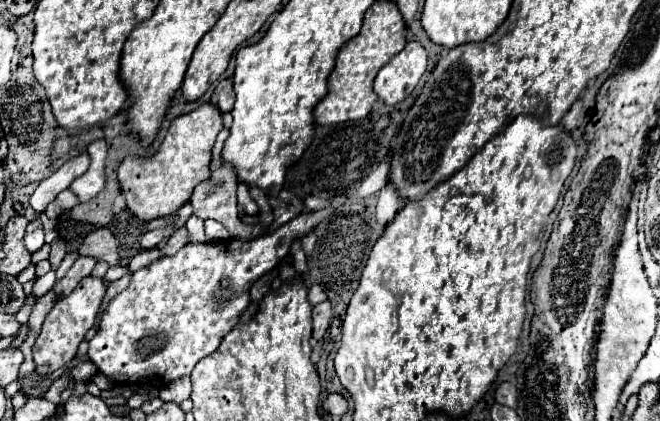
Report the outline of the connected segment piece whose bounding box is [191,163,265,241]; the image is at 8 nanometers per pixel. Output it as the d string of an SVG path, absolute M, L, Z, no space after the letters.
M222 164L215 169L209 181L203 181L195 187L191 195L193 213L201 219L215 219L225 225L231 239L255 239L263 235L263 225L245 225L238 216L237 178L233 167Z

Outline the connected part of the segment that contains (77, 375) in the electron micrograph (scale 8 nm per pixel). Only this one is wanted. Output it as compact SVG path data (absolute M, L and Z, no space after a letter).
M79 361L79 363L73 367L73 379L75 379L75 381L87 381L87 379L91 379L95 373L97 373L97 367L95 367L91 361Z

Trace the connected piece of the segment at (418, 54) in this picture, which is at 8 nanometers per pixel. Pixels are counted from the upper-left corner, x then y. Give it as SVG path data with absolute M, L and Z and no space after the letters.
M409 41L401 53L397 53L375 77L375 93L387 105L403 101L419 83L427 69L427 51L421 43Z

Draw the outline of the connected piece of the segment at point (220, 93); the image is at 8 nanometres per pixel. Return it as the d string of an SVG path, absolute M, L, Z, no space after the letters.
M223 79L217 83L215 87L217 93L217 107L221 113L231 111L233 109L233 101L235 101L235 91L233 91L233 81L231 79Z

